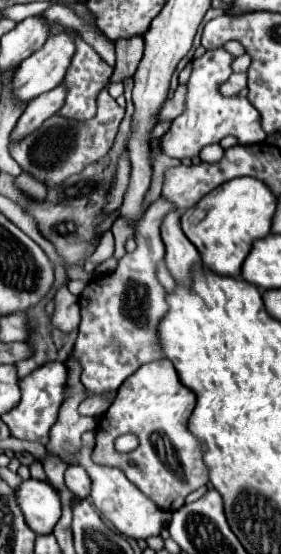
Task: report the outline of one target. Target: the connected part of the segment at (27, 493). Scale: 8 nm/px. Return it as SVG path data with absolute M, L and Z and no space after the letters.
M28 479L16 491L16 501L34 533L52 533L62 517L62 503L58 491L44 481Z

